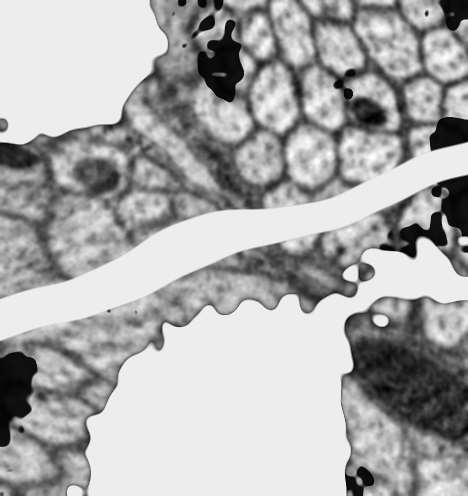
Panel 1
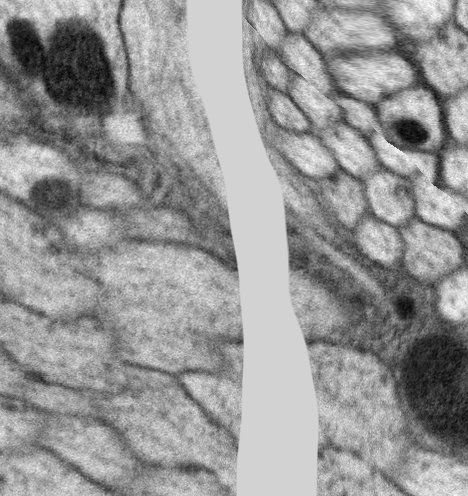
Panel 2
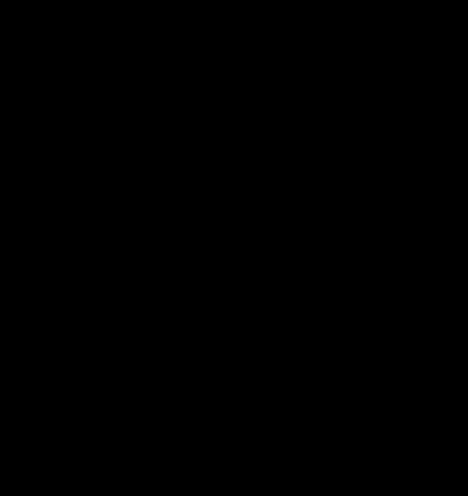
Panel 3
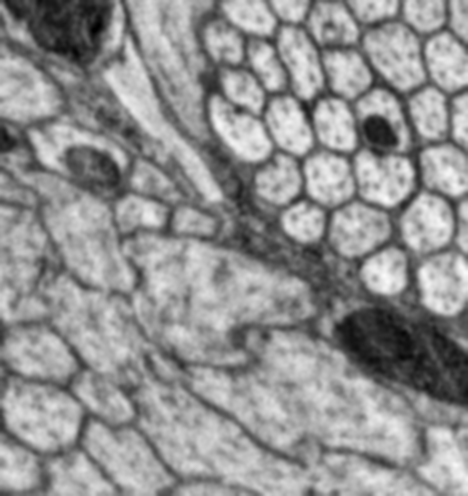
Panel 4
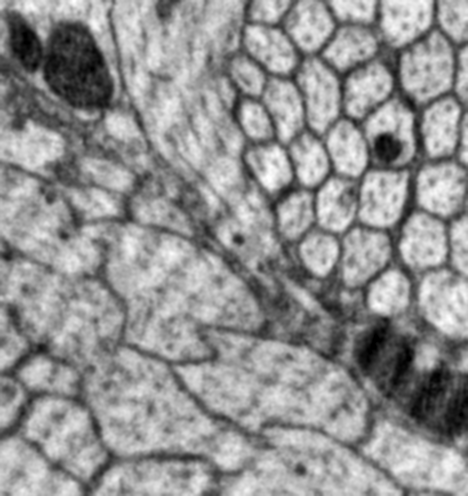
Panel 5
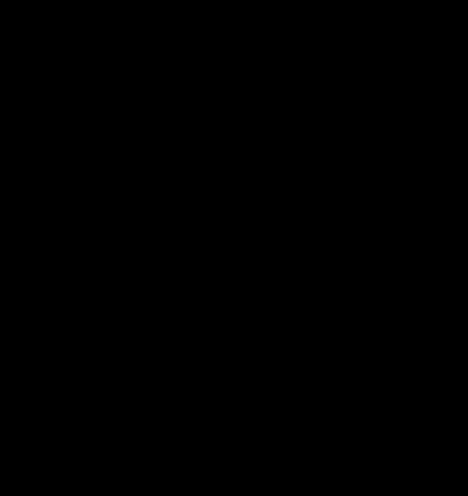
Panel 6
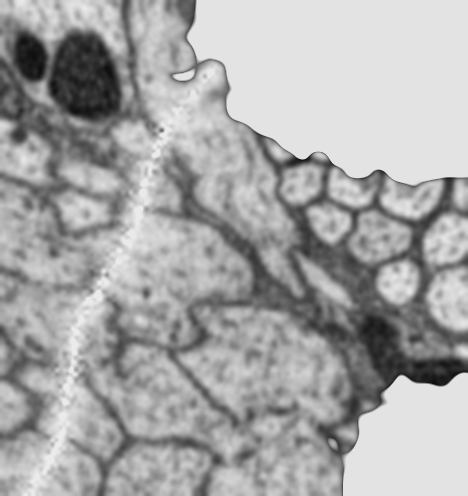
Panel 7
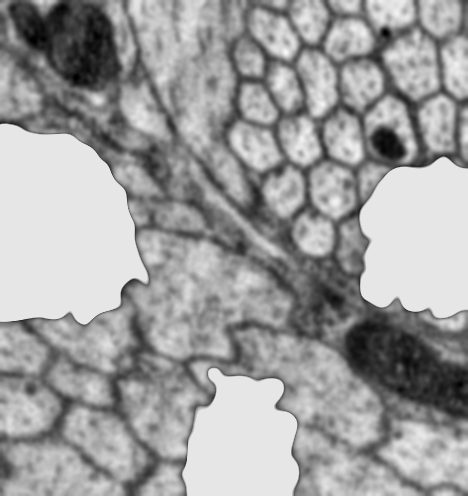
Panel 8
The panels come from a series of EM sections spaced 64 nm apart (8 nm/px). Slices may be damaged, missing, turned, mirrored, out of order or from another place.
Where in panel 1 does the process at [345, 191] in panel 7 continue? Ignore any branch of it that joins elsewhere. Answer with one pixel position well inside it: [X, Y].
[312, 157]

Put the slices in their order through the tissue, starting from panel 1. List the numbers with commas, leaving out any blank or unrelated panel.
1, 4, 8, 2, 5, 7

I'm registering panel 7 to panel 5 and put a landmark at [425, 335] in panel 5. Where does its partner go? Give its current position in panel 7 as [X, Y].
[424, 323]

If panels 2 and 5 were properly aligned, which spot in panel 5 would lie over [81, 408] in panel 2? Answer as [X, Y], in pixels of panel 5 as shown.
[78, 395]

